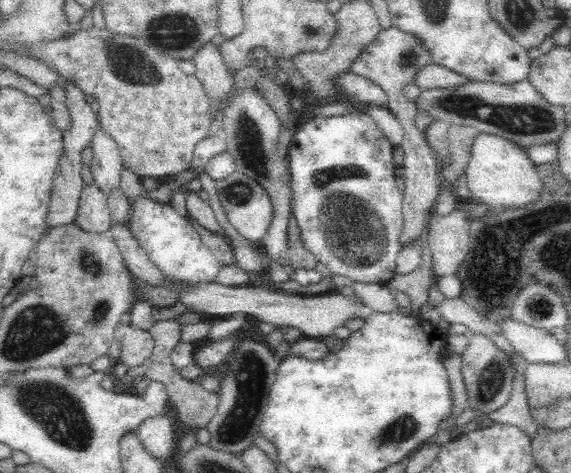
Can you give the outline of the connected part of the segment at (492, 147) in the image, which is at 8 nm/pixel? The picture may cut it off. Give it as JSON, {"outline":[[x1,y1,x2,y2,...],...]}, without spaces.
{"outline":[[479,130,471,137,468,146,469,160,464,180,467,193,504,209,525,206,539,196,541,179,537,175,537,165,520,144,499,133]]}

